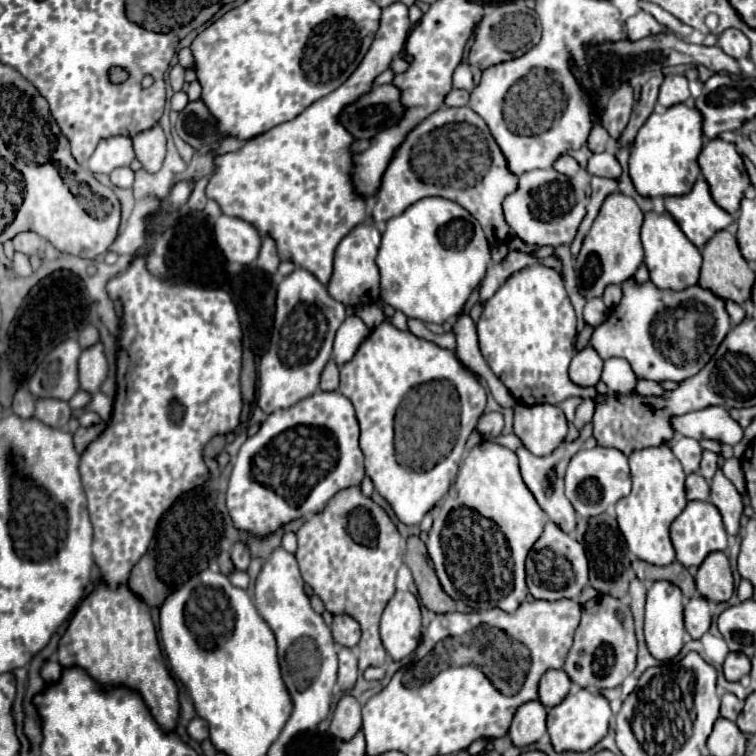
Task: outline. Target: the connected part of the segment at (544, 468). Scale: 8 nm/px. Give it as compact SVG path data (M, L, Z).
M562 442L552 454L548 456L534 456L532 452L528 452L524 446L520 446L516 450L516 456L520 460L520 470L524 474L524 484L528 486L528 490L534 494L536 502L540 504L540 508L546 512L546 516L558 524L566 534L576 530L576 512L572 510L572 504L568 502L568 498L564 496L564 474L566 474L566 466L570 462L570 458L580 450L580 442Z

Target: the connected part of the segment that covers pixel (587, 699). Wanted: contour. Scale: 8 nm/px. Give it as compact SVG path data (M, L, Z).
M578 690L576 694L568 694L558 706L548 710L546 724L548 724L548 734L550 734L554 750L556 752L586 752L586 750L590 750L596 742L600 742L606 736L608 726L610 726L610 716L612 716L612 712L610 712L608 700L604 696L592 696L588 690Z

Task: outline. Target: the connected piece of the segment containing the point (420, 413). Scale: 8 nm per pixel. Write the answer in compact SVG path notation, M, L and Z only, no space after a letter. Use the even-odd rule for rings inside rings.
M382 322L362 342L354 358L340 368L338 392L344 394L356 410L356 418L360 424L360 448L364 452L366 474L374 482L376 492L390 504L390 508L394 510L400 522L408 526L420 524L422 518L442 502L442 498L454 484L466 440L472 434L474 426L478 424L486 408L486 392L480 386L476 374L464 368L452 350L438 348L432 342L416 338L412 332L402 332L388 322ZM392 422L394 422L396 450L392 446Z

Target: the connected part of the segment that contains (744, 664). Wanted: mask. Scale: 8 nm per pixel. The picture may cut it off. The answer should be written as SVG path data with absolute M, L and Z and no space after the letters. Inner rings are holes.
M728 654L726 662L724 662L724 676L730 682L740 680L742 676L746 676L750 672L750 660L744 654Z

